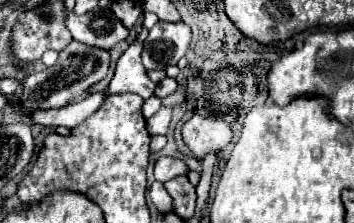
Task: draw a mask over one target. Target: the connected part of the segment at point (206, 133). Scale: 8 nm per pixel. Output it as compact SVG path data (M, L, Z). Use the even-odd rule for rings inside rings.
M194 114L182 128L182 138L196 158L208 152L220 152L228 146L232 130L226 122Z

